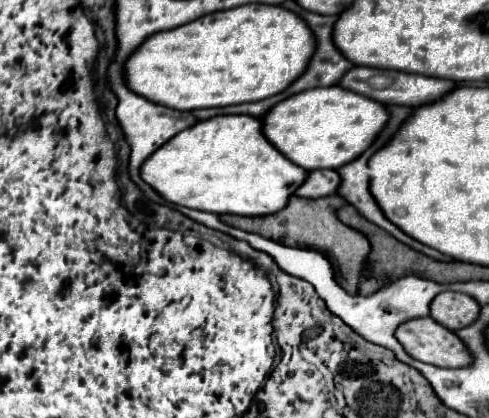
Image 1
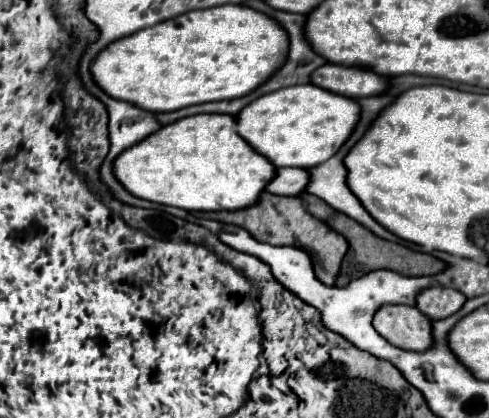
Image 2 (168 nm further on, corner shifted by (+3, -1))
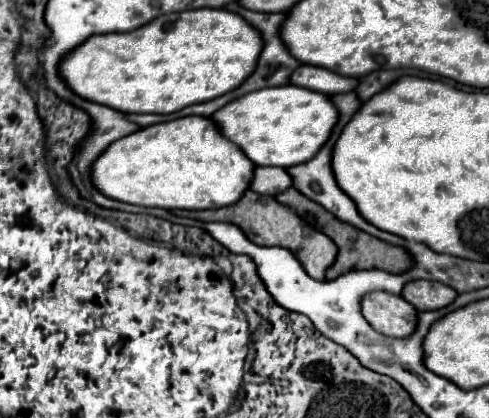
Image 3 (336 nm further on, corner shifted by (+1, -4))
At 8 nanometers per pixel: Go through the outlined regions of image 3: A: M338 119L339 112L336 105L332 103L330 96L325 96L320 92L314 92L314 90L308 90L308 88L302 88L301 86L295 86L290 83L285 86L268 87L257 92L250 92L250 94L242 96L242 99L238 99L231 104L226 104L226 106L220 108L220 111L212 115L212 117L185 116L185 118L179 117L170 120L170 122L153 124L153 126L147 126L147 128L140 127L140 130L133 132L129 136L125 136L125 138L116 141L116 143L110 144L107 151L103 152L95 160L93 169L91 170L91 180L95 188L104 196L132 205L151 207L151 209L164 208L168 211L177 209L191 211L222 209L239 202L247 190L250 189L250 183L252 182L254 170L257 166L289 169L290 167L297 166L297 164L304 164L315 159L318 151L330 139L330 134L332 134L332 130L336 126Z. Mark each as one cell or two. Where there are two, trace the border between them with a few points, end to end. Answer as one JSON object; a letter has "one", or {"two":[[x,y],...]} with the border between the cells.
{"A":{"two":[[210,117],[215,121],[221,132],[233,141],[256,167]]}}

